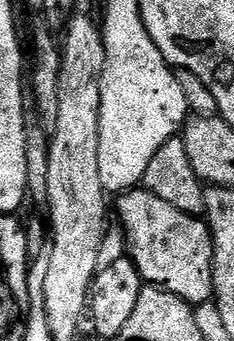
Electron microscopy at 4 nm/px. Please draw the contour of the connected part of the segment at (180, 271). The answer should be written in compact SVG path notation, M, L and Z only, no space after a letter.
M129 190L123 193L119 200L120 220L124 223L124 236L128 239L127 255L140 272L141 281L162 288L193 306L209 303L213 299L212 238L207 223L203 219L180 212L170 206L170 202L162 202L162 198L146 190Z

